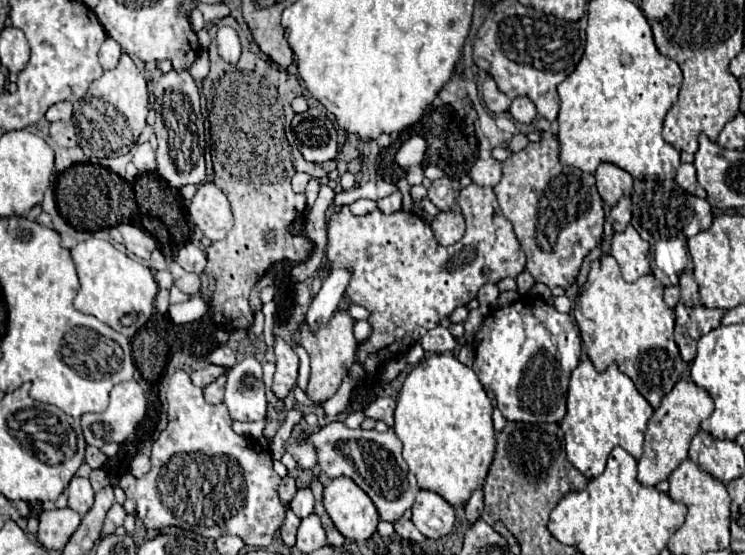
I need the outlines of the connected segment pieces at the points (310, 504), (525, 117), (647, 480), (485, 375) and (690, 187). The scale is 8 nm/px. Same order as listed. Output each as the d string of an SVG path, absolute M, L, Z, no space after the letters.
M298 489L294 499L290 501L290 509L302 519L314 511L314 495L310 489Z
M516 97L516 99L512 99L512 105L510 105L508 113L512 115L512 119L516 119L520 123L526 123L526 125L530 125L536 119L536 115L538 115L534 103L528 97Z
M678 381L674 385L674 389L662 399L660 407L648 421L644 455L638 461L638 481L644 487L654 487L660 481L666 481L670 473L688 457L690 441L698 433L700 423L712 415L712 409L714 409L712 397L704 389L696 387L692 381Z
M522 295L506 307L494 309L482 323L476 339L476 359L472 371L478 375L484 389L490 389L496 397L496 407L506 421L524 423L560 423L566 415L566 395L572 369L576 369L582 353L580 331L568 313L558 313L540 297Z
M682 163L678 167L678 173L676 173L676 183L686 191L686 193L692 193L696 197L706 197L706 191L700 187L698 179L696 179L696 169L692 163Z

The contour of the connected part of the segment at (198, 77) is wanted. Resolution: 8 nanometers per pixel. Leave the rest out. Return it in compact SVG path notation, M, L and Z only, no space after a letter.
M206 49L200 51L200 55L198 55L196 61L188 67L188 71L190 71L190 75L194 77L194 81L200 85L202 79L204 79L204 77L208 75L208 71L210 71L210 59L208 59L208 51L206 51Z

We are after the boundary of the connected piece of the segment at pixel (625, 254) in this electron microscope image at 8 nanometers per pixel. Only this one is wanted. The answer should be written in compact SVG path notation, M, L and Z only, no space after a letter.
M628 225L626 231L614 235L610 253L618 261L622 277L628 283L650 273L650 245L636 233L632 225Z

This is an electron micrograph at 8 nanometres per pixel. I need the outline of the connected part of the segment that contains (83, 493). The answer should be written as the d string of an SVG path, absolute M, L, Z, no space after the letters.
M74 477L68 485L68 507L74 509L76 513L84 515L94 503L94 491L88 479Z

